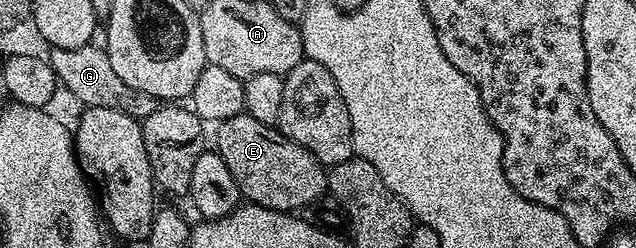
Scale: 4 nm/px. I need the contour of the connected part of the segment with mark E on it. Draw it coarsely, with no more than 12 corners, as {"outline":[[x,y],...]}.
{"outline":[[242,112],[215,152],[245,202],[292,213],[325,196],[325,166]]}

